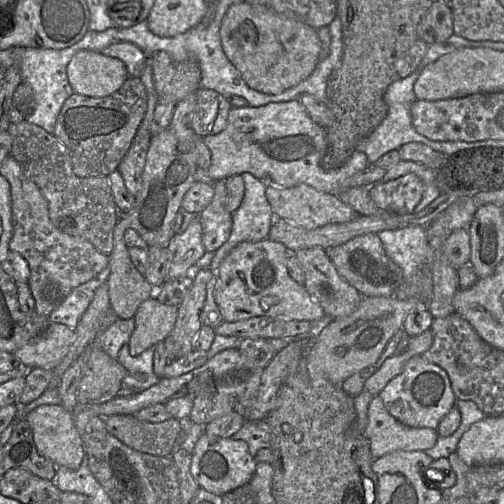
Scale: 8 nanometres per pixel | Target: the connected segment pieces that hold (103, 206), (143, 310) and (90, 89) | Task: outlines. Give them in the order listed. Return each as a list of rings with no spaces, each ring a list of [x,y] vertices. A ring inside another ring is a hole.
[[[24,120],[10,123],[7,131],[12,139],[11,155],[20,164],[24,175],[37,185],[47,200],[53,225],[63,233],[88,240],[97,250],[109,256],[113,248],[118,208],[108,176],[77,176],[64,145],[54,134],[40,126]]]
[[[155,296],[142,302],[133,317],[135,328],[127,344],[131,356],[140,355],[169,336],[177,314],[177,306],[162,304]]]
[[[91,50],[77,52],[66,73],[75,93],[95,98],[113,94],[129,77],[121,60]]]

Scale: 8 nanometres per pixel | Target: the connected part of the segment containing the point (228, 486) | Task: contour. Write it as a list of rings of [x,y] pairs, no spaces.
[[[203,432],[192,453],[190,472],[200,488],[222,496],[247,484],[255,475],[256,464],[244,440],[220,438]]]

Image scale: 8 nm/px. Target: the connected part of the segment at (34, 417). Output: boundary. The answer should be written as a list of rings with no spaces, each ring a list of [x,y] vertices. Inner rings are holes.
[[[44,404],[27,412],[24,418],[31,427],[33,442],[38,453],[50,460],[56,467],[76,470],[84,458],[82,433],[76,429],[71,412],[61,405]]]

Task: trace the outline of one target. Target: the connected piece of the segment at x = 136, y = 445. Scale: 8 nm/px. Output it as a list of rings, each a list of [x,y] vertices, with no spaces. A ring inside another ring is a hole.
[[[112,415],[104,419],[107,431],[128,447],[154,456],[171,456],[178,447],[180,420],[148,422],[134,415]]]

